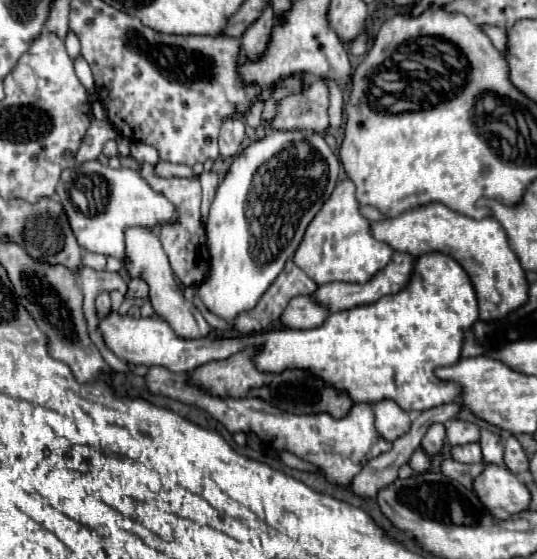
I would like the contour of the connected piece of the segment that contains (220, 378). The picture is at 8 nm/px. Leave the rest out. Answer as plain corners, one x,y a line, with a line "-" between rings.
249,346
249,348
229,356
227,360
203,364
193,372
193,380
195,380
195,384
201,384
203,388
207,388
207,392
211,392
215,396
261,398
261,400
269,402
271,406
275,406
283,412
289,412
289,414
323,414
323,412
327,412
339,420
339,418
345,418
349,414
349,410
353,408
355,402
349,398
347,392
339,392
337,388
327,386
321,378
317,378
309,370
289,368
279,374
259,372
253,362
255,354
257,354
257,348

